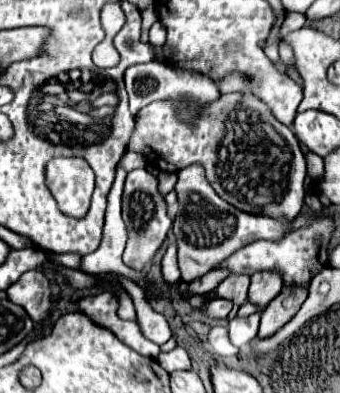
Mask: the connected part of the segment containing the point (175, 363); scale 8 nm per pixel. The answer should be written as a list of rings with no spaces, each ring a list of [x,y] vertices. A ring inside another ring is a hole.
[[[182,347],[172,349],[170,353],[160,353],[158,355],[158,363],[168,371],[180,371],[180,369],[190,369],[190,357]]]

